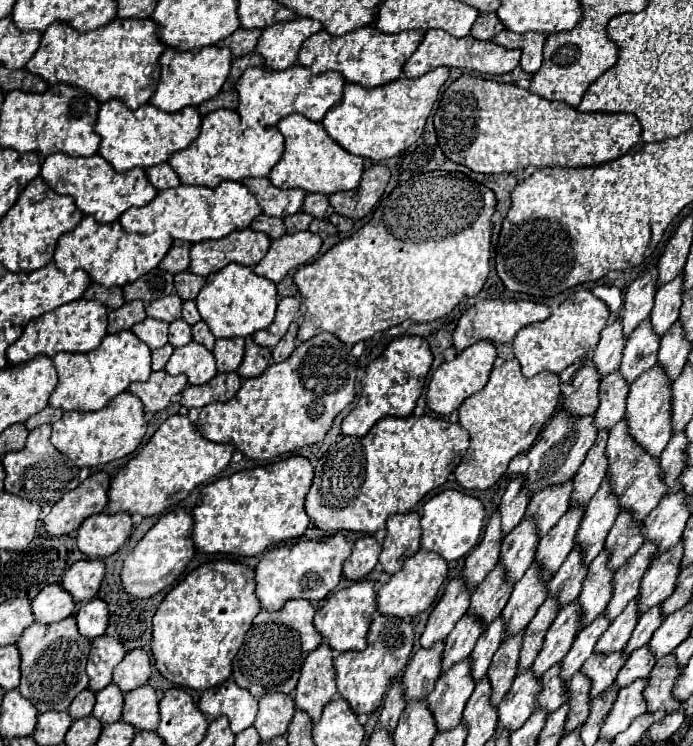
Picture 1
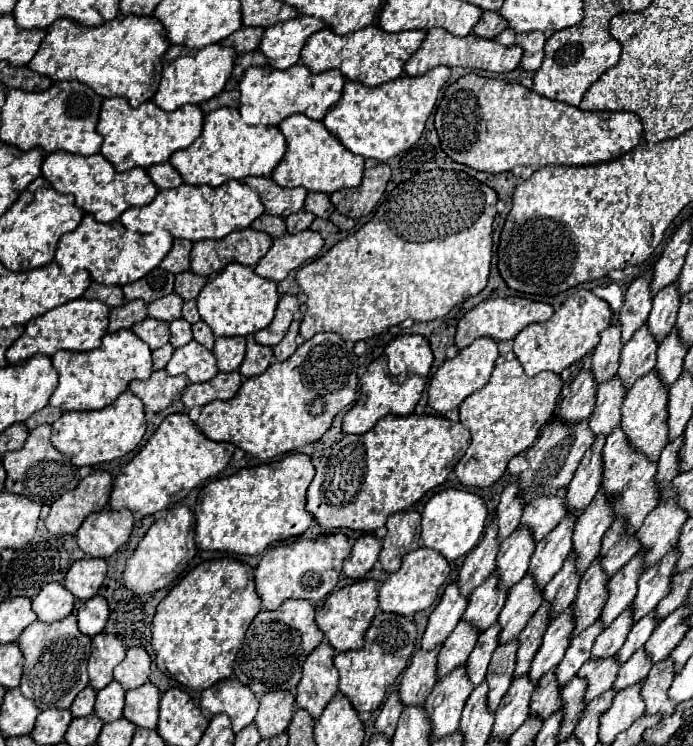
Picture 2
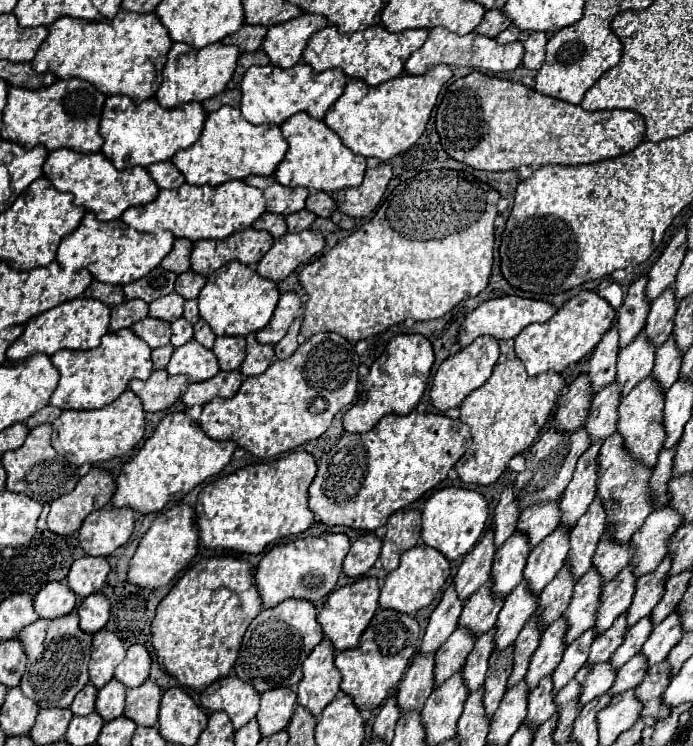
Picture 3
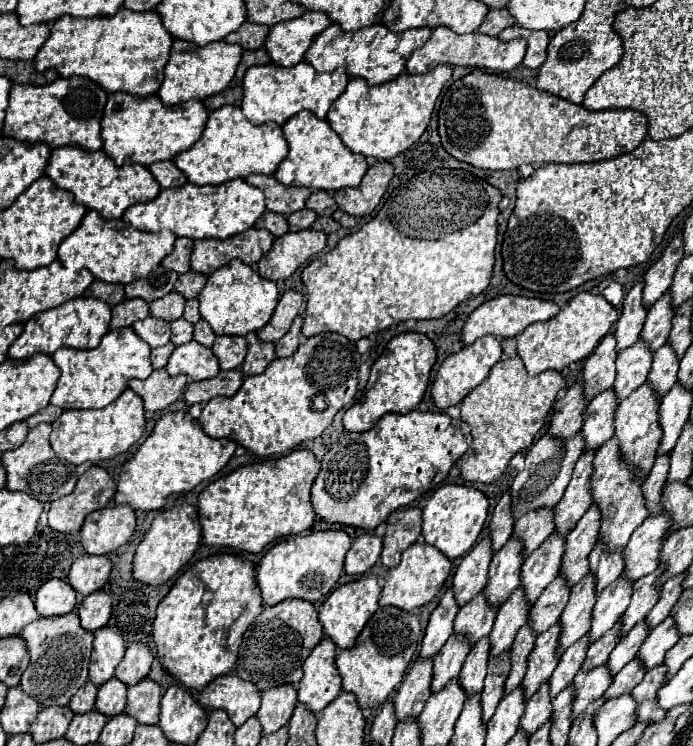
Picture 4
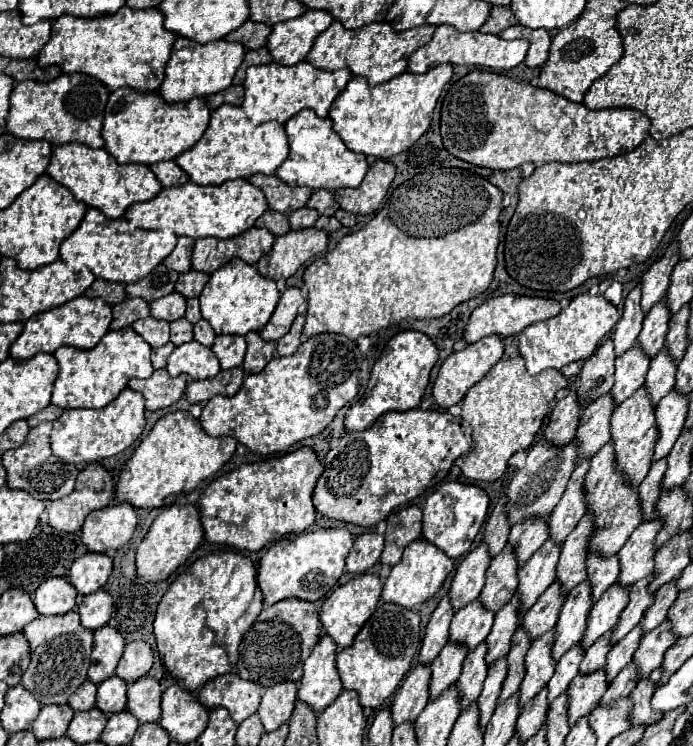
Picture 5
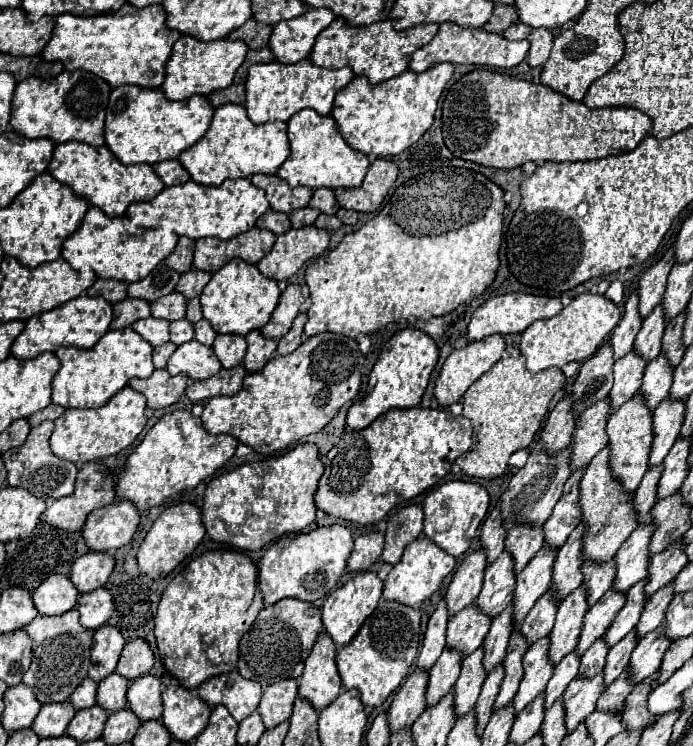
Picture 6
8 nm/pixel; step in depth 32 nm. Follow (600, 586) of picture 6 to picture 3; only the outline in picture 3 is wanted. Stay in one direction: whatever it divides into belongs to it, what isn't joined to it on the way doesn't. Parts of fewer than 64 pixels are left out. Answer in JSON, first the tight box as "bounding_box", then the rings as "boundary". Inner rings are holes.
{"bounding_box":[592,536,628,584],"boundary":[[[602,536],[592,562],[600,570],[604,584],[608,584],[628,564],[628,544],[612,544],[608,536]]]}

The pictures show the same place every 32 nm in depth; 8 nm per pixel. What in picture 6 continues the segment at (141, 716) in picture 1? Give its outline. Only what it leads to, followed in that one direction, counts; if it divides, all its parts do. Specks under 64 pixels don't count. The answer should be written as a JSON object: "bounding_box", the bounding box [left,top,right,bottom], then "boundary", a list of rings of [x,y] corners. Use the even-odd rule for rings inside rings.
{"bounding_box":[128,676,162,720],"boundary":[[[140,676],[130,682],[128,706],[142,720],[160,720],[162,716],[162,688],[156,676]]]}

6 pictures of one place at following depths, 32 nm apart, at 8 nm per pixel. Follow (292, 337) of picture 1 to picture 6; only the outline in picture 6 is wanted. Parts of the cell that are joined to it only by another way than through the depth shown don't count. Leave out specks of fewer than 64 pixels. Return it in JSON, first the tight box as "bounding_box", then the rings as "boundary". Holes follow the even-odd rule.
{"bounding_box":[278,314,306,354],"boundary":[[[298,314],[290,332],[278,342],[278,354],[292,354],[302,344],[302,330],[306,324],[306,314]]]}

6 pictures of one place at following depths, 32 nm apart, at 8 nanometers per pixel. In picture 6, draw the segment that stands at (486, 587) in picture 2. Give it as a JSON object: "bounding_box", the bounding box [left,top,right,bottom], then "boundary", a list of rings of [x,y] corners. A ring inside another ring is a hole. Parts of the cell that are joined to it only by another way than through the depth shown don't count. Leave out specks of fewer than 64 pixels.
{"bounding_box":[446,602,492,656],"boundary":[[[474,602],[452,616],[448,624],[446,642],[450,648],[456,648],[464,656],[468,656],[482,646],[482,640],[488,634],[490,624],[492,624],[492,616],[480,612],[480,608],[476,608]]]}

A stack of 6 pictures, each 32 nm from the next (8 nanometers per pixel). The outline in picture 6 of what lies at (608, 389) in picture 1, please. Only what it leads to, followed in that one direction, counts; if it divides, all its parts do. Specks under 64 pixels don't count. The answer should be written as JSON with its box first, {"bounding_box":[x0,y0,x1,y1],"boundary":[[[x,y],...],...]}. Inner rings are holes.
{"bounding_box":[570,398,610,472],"boundary":[[[604,398],[592,404],[590,408],[586,408],[584,414],[578,418],[572,438],[572,448],[574,448],[572,462],[570,462],[572,472],[586,466],[604,448],[604,444],[608,444],[608,436],[606,436],[608,416],[610,416],[608,398]]]}

